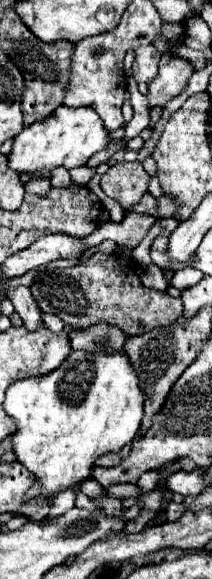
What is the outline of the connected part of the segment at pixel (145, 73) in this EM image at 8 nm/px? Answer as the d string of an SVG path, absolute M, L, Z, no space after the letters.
M154 45L136 49L136 59L132 63L132 77L136 79L136 83L150 83L156 77L160 57L162 53L158 53Z

